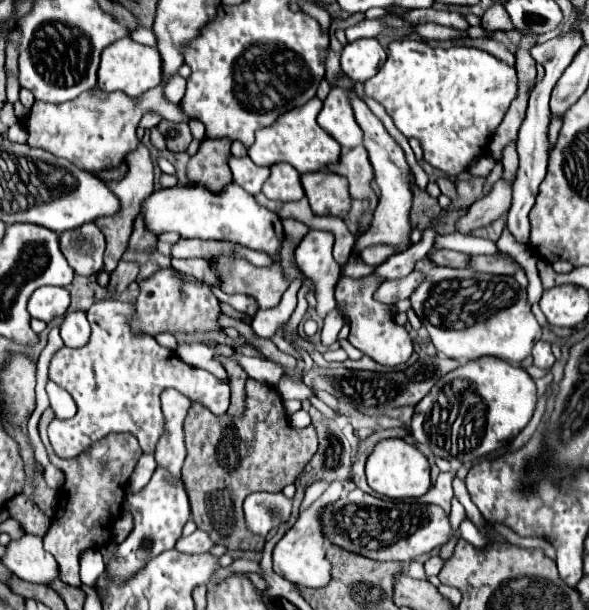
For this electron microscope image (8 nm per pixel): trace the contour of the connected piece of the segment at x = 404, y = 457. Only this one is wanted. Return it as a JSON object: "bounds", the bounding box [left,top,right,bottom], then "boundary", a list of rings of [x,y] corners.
{"bounds":[365,438,431,498],"boundary":[[[387,438],[375,444],[373,452],[367,458],[365,464],[365,476],[367,476],[367,484],[387,496],[387,498],[419,498],[423,496],[429,486],[431,486],[431,478],[429,478],[429,462],[427,458],[411,444],[407,444],[405,440],[397,440],[397,438]]]}

